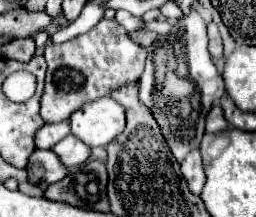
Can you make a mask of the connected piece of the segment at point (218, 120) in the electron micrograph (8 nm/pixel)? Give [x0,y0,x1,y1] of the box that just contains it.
[206,104,230,132]

